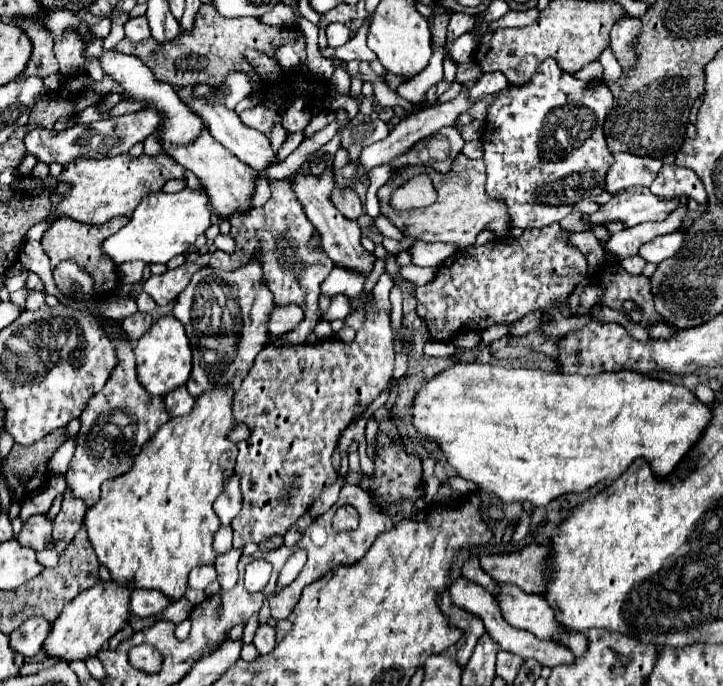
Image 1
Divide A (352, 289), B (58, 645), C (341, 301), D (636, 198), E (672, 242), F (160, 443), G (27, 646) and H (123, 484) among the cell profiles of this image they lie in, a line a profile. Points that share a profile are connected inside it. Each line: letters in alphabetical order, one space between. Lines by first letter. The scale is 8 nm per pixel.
A
B
C
D
E
F H
G

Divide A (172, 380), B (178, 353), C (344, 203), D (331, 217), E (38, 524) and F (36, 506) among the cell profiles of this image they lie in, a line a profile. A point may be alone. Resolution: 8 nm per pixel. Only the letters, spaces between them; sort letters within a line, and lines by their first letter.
A B
C
D
E
F

